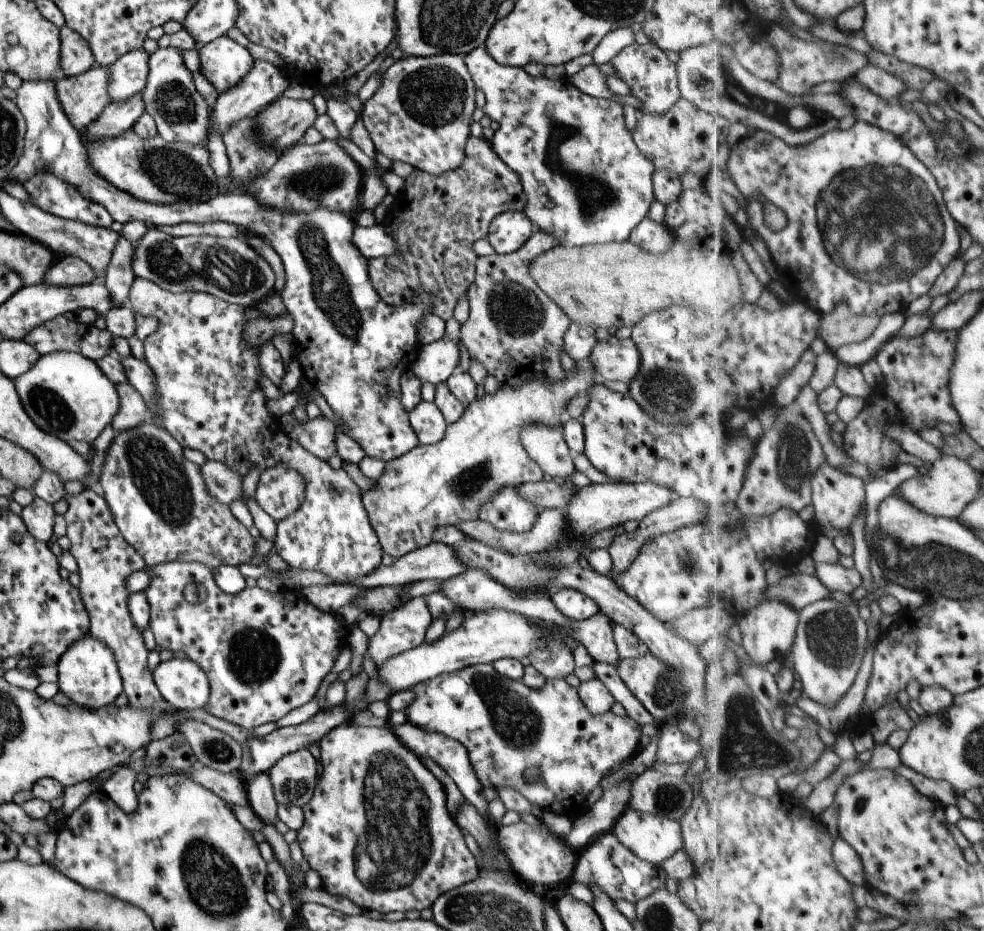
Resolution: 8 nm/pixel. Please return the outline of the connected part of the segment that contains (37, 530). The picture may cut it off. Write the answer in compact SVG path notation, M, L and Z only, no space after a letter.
M36 497L32 504L23 508L21 518L30 535L46 543L53 535L55 516L53 506Z

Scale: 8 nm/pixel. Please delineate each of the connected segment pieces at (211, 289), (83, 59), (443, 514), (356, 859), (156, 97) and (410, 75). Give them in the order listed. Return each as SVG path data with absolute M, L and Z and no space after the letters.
M152 228L135 244L132 269L137 278L147 279L172 293L203 291L225 302L253 307L275 292L275 275L270 264L250 245L236 238L211 235L172 237Z
M68 26L59 30L62 76L74 77L96 66L96 60L84 38Z
M576 363L575 369L564 372L563 379L528 380L520 386L499 387L494 394L485 394L480 400L472 400L457 422L447 424L447 430L440 442L416 446L410 453L388 461L384 475L376 481L377 488L362 494L364 509L383 553L398 559L418 548L427 547L432 544L433 528L478 520L478 510L501 489L504 490L508 486L518 488L525 483L542 481L544 473L526 453L521 442L521 433L535 425L543 425L548 429L561 426L565 422L563 413L569 402L588 392L599 381L593 366L590 370L583 370Z
M347 722L330 730L318 744L322 774L318 778L310 802L301 807L304 825L298 831L297 842L302 848L304 859L310 863L322 880L322 889L330 895L348 898L363 911L377 910L383 915L389 912L422 911L431 908L436 899L450 890L473 882L482 876L474 854L468 849L463 832L455 824L452 814L447 810L447 797L444 786L424 766L420 758L412 753L394 734L392 728L362 727Z
M158 48L150 55L149 76L142 92L145 112L156 122L157 132L165 142L184 142L207 148L209 107L195 88L192 72L186 68L178 48Z
M440 54L432 57L403 57L384 74L380 87L370 100L363 104L359 118L368 129L376 152L381 152L392 162L400 160L412 167L442 175L462 165L465 147L471 136L471 125L476 107L475 85L462 55Z

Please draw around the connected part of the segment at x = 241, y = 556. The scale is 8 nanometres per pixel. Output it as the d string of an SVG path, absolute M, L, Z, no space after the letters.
M152 420L138 427L124 429L112 440L104 456L104 466L96 487L111 511L112 519L122 537L145 561L148 568L171 561L198 562L212 571L221 565L250 563L257 555L255 541L230 511L228 505L213 498L201 474L201 466L184 457L184 448L160 425Z

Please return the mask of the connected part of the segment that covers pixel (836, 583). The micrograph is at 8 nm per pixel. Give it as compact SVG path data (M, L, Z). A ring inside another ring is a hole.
M840 562L837 564L818 563L817 576L832 591L849 593L856 592L860 586L865 587L865 579L860 570L848 569Z

